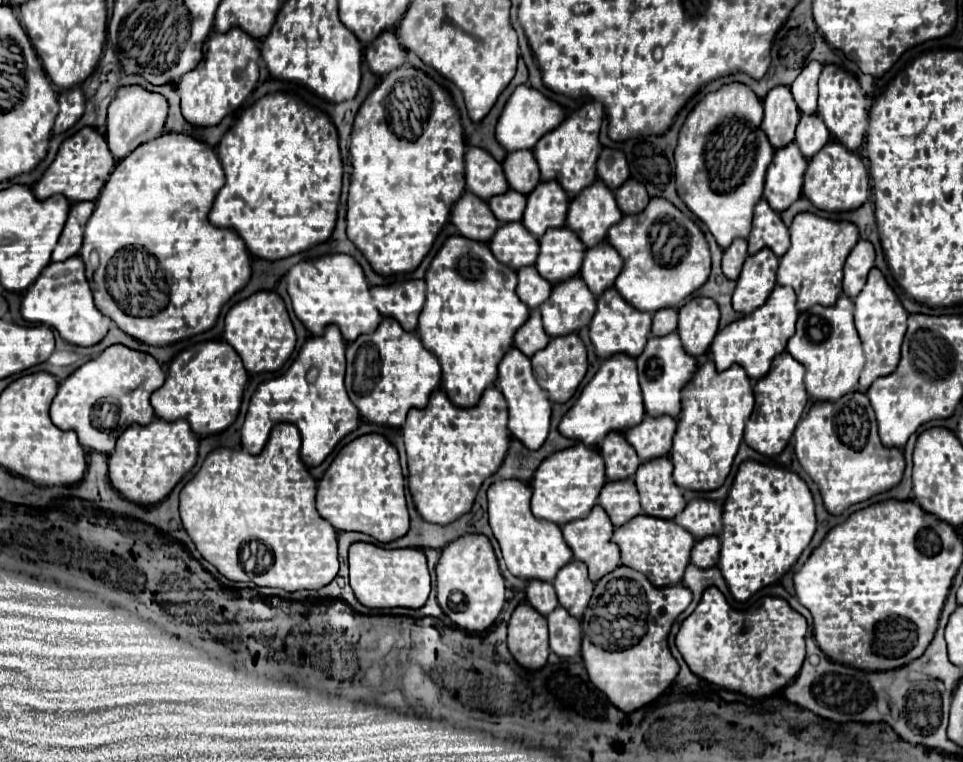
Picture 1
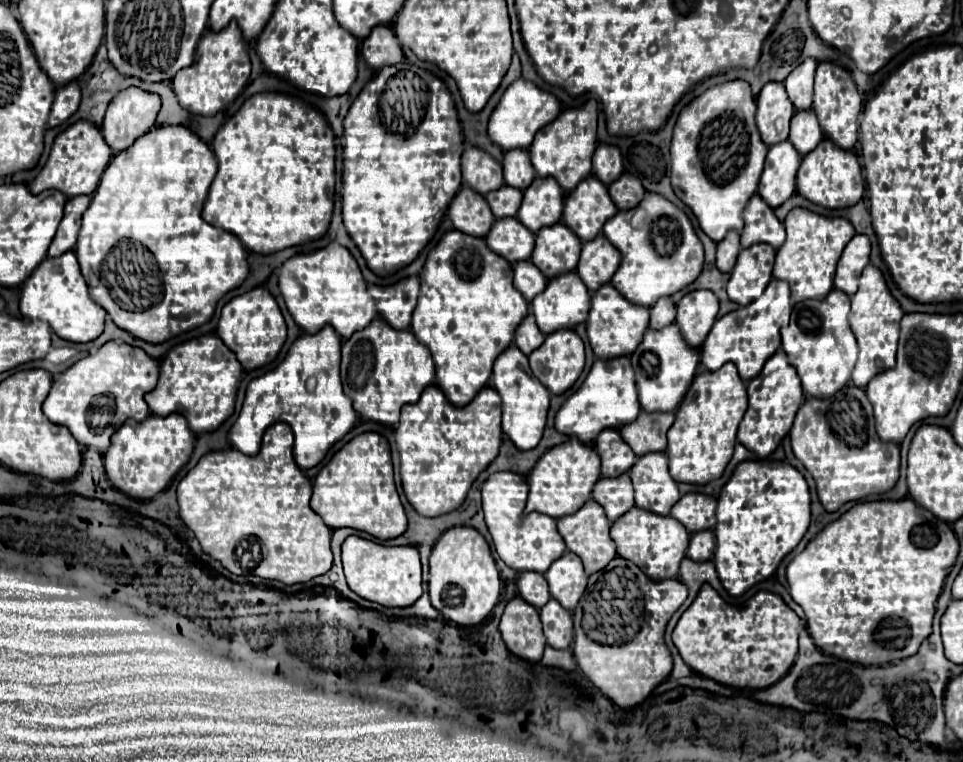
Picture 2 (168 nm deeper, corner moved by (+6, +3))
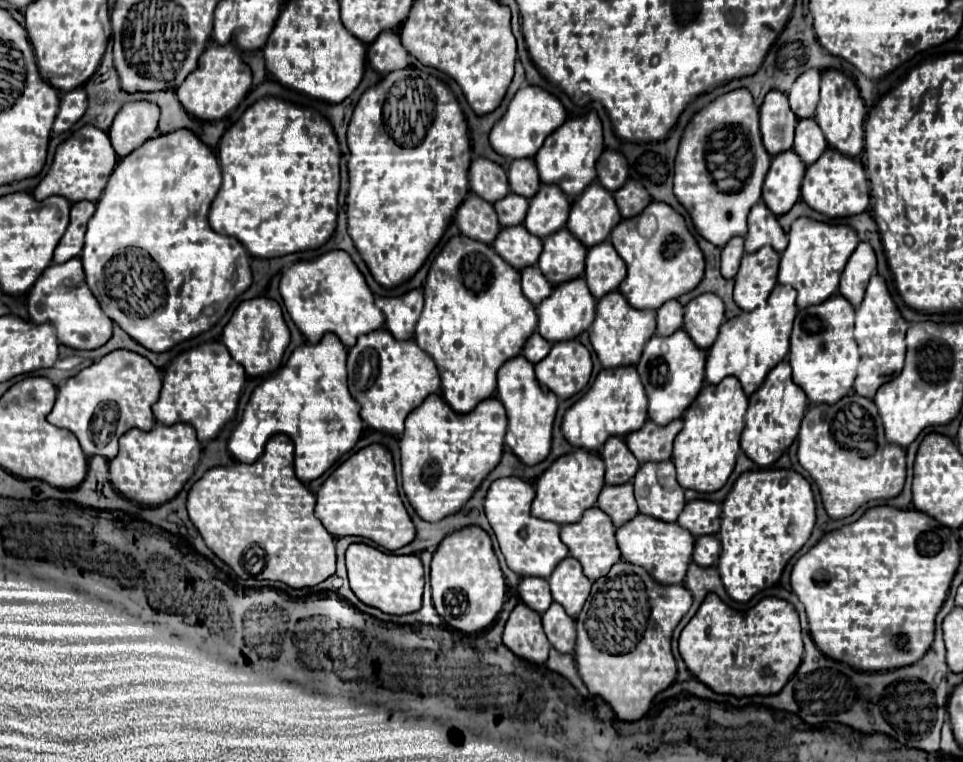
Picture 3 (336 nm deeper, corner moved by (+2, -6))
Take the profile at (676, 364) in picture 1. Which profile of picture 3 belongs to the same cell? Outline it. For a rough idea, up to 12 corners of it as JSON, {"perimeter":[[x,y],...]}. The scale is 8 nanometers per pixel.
{"perimeter":[[685,330],[653,336],[637,372],[648,419],[683,416],[707,352]]}

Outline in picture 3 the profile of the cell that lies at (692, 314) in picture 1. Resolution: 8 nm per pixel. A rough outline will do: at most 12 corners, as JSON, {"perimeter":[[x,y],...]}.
{"perimeter":[[701,294],[685,306],[683,330],[699,348],[715,342],[723,300]]}

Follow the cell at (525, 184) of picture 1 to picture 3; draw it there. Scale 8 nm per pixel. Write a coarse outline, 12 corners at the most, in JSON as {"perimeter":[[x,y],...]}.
{"perimeter":[[533,158],[513,160],[511,192],[535,196],[541,186]]}

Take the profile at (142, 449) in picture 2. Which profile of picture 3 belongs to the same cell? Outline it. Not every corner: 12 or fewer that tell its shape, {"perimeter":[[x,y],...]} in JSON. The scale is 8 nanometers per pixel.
{"perimeter":[[185,422],[133,428],[109,464],[129,500],[173,500],[199,464]]}

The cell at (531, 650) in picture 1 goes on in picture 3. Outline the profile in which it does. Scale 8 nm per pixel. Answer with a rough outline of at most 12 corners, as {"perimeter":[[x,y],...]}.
{"perimeter":[[517,604],[503,644],[535,664],[549,654],[541,616]]}

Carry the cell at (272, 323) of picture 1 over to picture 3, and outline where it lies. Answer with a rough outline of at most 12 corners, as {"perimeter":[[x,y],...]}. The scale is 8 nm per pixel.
{"perimeter":[[271,298],[239,304],[223,344],[249,376],[281,366],[289,328]]}

